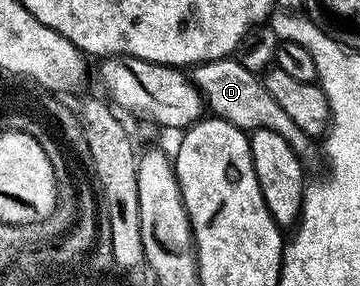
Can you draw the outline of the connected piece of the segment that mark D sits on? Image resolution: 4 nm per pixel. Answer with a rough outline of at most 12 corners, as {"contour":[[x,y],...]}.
{"contour":[[235,56],[189,77],[206,109],[244,132],[277,132],[299,159],[312,139]]}

